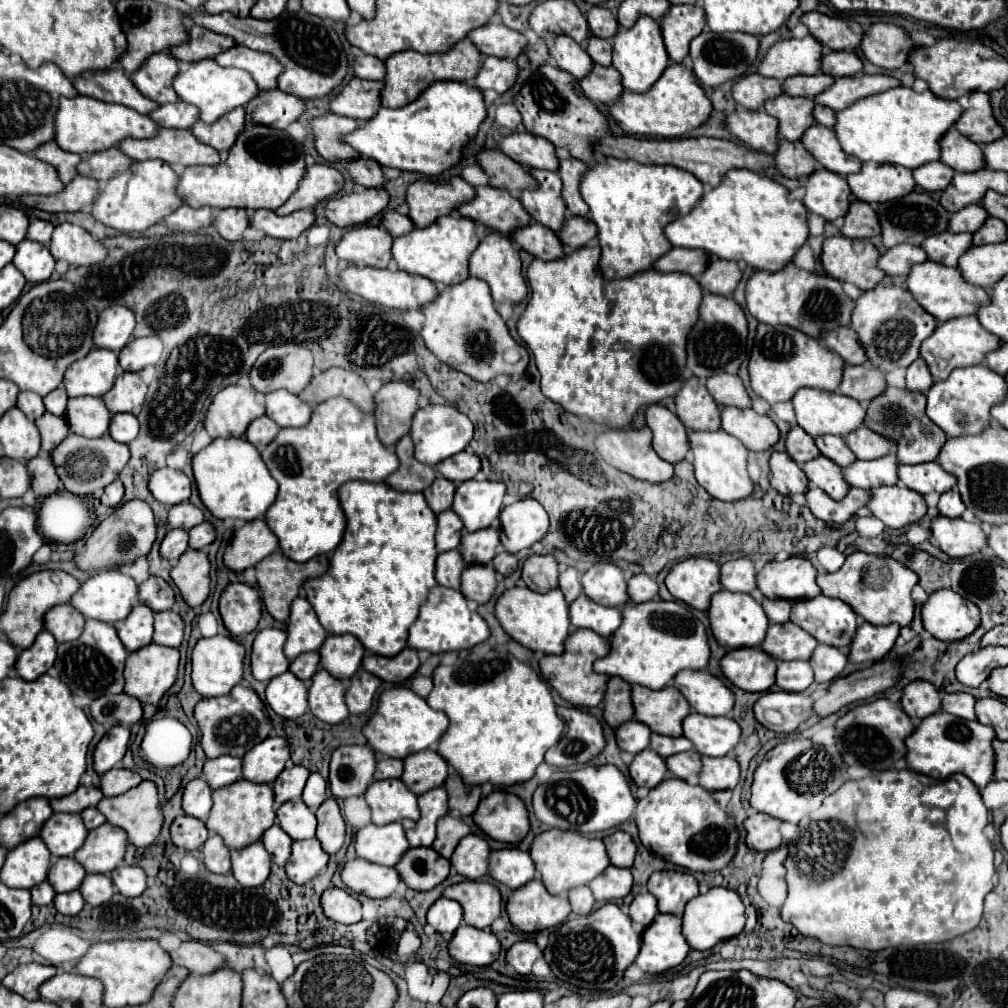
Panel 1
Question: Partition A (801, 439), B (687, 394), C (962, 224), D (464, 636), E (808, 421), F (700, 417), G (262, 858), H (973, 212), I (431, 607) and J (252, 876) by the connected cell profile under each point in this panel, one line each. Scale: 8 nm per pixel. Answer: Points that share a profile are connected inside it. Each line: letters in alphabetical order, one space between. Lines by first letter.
A
B F
C H
D I
E
G J

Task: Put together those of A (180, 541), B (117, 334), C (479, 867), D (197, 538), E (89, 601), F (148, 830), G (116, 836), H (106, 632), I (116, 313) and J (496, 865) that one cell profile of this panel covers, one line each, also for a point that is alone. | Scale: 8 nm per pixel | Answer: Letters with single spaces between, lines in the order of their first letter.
A
B I
C
D
E
F
G
H
J

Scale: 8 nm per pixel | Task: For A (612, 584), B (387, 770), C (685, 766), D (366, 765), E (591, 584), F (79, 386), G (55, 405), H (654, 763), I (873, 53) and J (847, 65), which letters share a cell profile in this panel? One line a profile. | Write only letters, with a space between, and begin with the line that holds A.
A E
B
C
D
F
G
H
I
J

